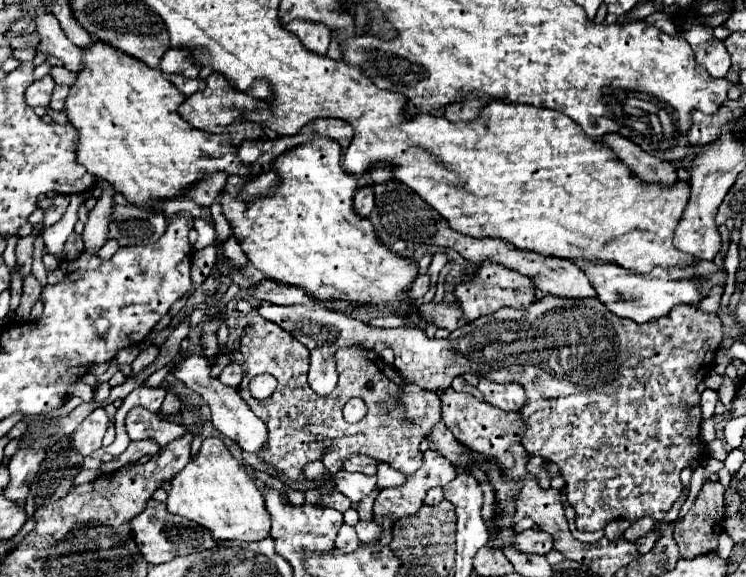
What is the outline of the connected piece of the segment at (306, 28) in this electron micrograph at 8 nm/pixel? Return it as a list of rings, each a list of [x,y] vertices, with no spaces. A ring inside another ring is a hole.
[[[291,21],[291,23],[285,23],[285,29],[295,33],[299,37],[299,41],[305,45],[305,49],[309,49],[317,55],[327,53],[331,37],[329,37],[327,29],[323,29],[323,25],[311,25],[311,21]]]

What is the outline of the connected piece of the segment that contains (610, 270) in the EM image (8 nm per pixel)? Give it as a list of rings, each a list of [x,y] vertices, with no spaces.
[[[581,263],[579,267],[587,273],[593,289],[597,291],[599,301],[613,315],[631,319],[635,323],[647,323],[647,321],[665,317],[675,305],[699,305],[715,285],[727,281],[725,269],[717,269],[715,273],[709,273],[707,279],[701,277],[701,289],[699,289],[697,279],[671,279],[663,267],[655,267],[651,273],[645,273],[645,275],[641,275],[633,269],[619,267],[619,265]]]

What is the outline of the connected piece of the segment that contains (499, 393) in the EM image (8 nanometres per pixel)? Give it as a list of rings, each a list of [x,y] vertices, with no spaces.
[[[479,379],[477,389],[483,393],[485,401],[503,409],[503,411],[519,411],[525,405],[523,387],[517,383],[493,383],[487,379]]]

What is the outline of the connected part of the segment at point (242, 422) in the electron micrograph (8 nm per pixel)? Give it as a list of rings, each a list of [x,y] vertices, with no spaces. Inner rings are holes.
[[[185,355],[177,365],[175,365],[175,377],[179,381],[183,381],[187,387],[191,387],[193,391],[197,391],[211,407],[211,421],[213,425],[229,439],[233,439],[235,443],[241,445],[241,449],[249,451],[249,453],[257,453],[265,439],[267,439],[267,427],[265,423],[249,409],[249,405],[241,399],[241,395],[237,393],[237,389],[231,389],[227,385],[223,385],[219,379],[213,379],[209,375],[209,365],[205,361],[205,357],[201,355]]]

